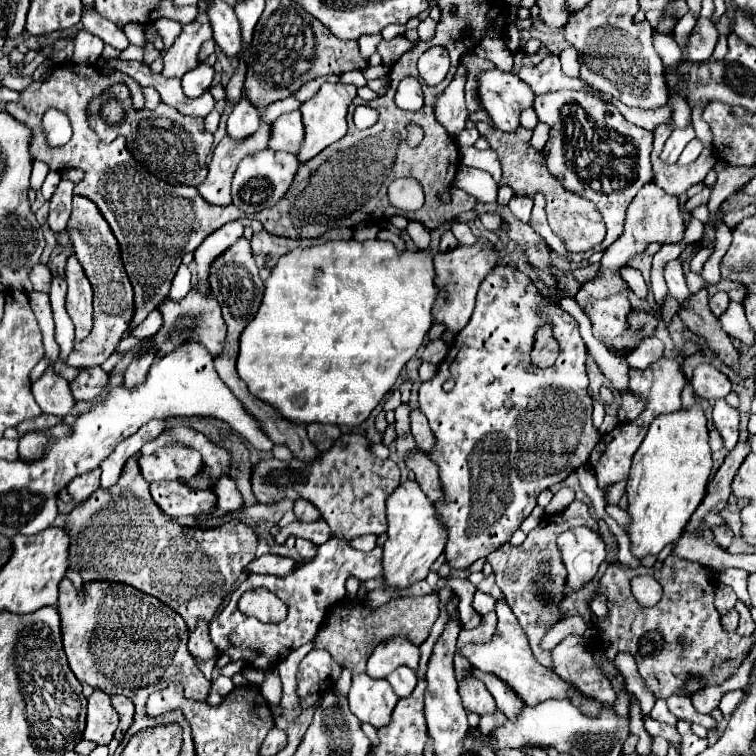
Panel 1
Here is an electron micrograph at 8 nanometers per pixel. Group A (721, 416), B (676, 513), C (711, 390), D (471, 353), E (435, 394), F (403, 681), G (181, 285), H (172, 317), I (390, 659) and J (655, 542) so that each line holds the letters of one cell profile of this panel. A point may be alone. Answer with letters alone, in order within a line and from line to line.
A
B J
C
D E
F
G
H
I

